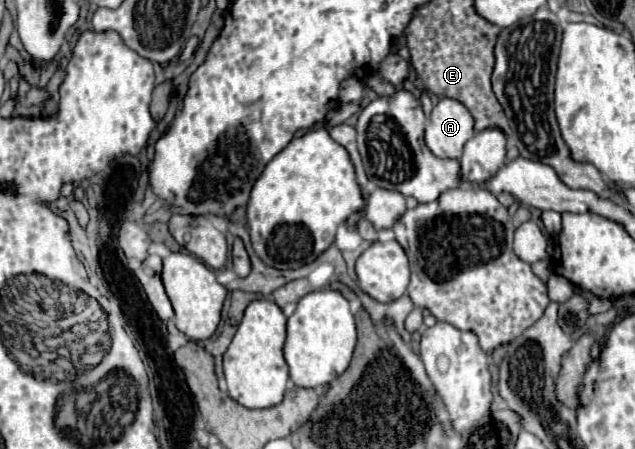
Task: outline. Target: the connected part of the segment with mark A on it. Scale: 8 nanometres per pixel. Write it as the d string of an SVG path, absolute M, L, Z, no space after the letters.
M441 99L425 127L425 143L433 155L459 159L465 143L475 135L473 117L465 105L455 99Z

